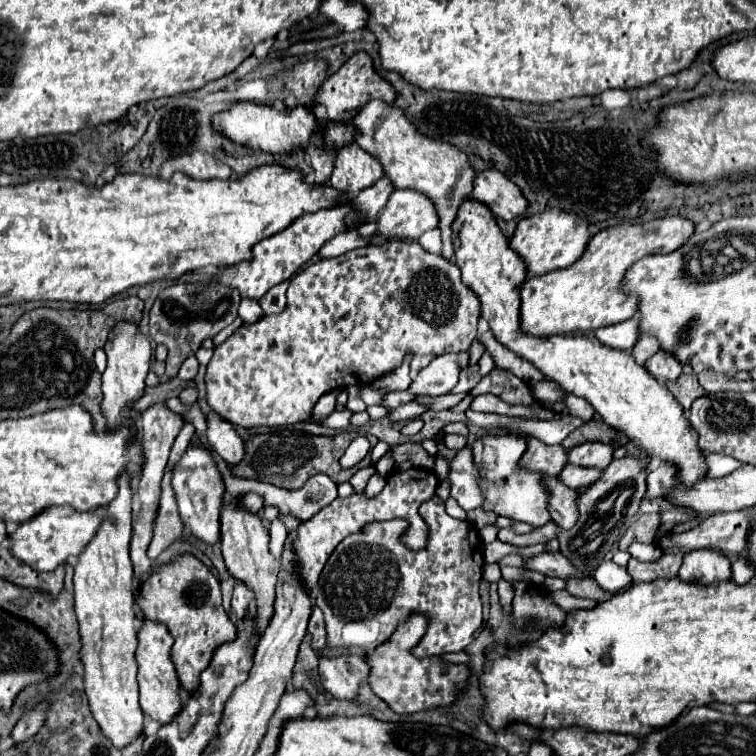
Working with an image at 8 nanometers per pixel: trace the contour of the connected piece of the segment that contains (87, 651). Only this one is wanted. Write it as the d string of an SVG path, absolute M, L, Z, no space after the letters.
M127 475L119 479L117 497L105 507L105 521L99 527L93 541L79 555L75 565L75 613L79 619L79 635L81 635L81 661L85 669L85 693L89 697L89 705L95 721L101 731L111 739L111 743L119 749L127 747L135 739L143 735L143 711L139 707L137 693L137 665L135 665L135 645L137 645L137 615L135 615L135 597L133 597L133 567L129 559L129 541L131 541L131 485Z

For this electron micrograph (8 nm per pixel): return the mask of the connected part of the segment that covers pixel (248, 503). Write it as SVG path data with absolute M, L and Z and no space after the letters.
M247 493L247 495L243 495L241 505L243 505L247 511L257 513L257 511L263 507L263 497L259 497L259 493Z

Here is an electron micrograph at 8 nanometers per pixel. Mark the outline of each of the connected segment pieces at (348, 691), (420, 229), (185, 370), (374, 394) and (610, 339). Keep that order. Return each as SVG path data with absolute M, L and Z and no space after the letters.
M319 655L321 685L337 699L351 701L357 695L359 685L367 679L369 667L357 655L325 657Z
M395 189L377 221L377 235L387 239L419 239L425 231L439 225L437 219L435 205L431 199L427 199L427 195L415 189Z
M191 355L191 357L187 357L187 361L183 361L177 377L183 379L183 381L191 381L191 379L197 375L197 369L199 369L199 363L197 363L197 359Z
M361 389L361 397L365 401L365 405L383 405L383 395L379 391L373 389Z
M631 317L627 321L609 325L607 329L597 329L595 337L613 349L631 349L639 339L639 317Z

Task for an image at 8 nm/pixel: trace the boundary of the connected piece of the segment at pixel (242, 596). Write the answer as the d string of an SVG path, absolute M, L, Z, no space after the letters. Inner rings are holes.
M235 585L235 593L233 593L233 599L231 599L231 611L233 615L237 617L237 621L241 621L243 617L247 617L249 613L249 607L253 603L253 593L251 589L247 589L245 585Z

